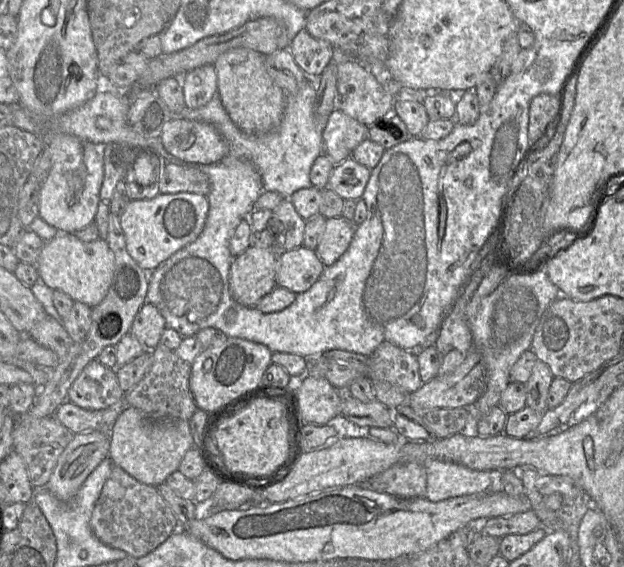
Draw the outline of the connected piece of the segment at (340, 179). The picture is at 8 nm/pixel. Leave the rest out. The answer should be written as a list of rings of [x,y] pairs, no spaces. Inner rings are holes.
[[[352,156],[334,166],[328,188],[344,200],[359,200],[370,177],[371,170],[356,162]]]

